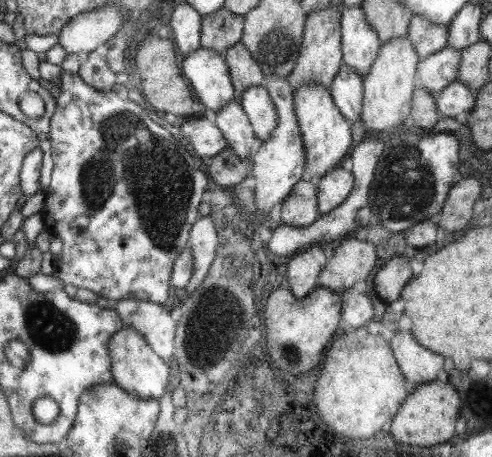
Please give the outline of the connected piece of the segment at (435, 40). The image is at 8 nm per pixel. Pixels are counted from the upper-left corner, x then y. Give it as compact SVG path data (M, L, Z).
M413 16L406 36L410 38L422 60L446 46L449 42L449 28L443 24L429 24L422 16Z

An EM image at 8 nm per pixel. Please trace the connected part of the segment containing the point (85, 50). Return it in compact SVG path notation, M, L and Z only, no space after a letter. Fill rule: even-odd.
M109 3L108 6L103 6L92 12L85 12L82 15L75 15L69 22L63 26L58 34L58 43L63 50L68 54L77 54L80 58L89 55L95 48L110 43L113 36L119 28L125 26L123 20L124 12L120 10L118 5Z

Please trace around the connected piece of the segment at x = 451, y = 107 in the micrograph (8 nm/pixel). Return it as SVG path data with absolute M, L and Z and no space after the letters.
M453 80L435 96L435 106L440 116L455 117L470 111L474 106L475 90L469 90L459 80Z

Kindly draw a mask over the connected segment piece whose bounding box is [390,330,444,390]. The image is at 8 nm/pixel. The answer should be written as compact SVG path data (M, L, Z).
M395 330L390 348L402 375L406 376L406 384L410 390L419 384L427 384L437 379L443 358L437 353L419 344L410 331Z

